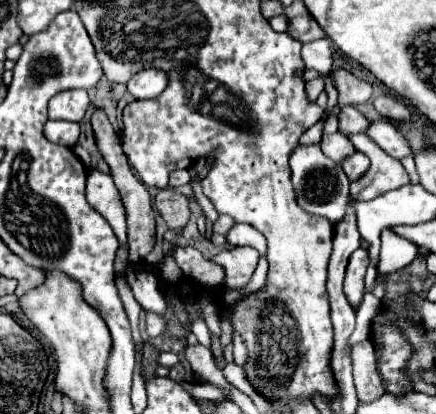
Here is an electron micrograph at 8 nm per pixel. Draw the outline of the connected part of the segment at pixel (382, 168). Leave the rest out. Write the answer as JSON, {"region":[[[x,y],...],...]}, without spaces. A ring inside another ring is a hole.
{"region":[[[349,134],[349,140],[359,152],[367,154],[371,160],[369,170],[359,180],[351,182],[351,196],[355,196],[355,200],[371,200],[379,194],[385,194],[387,190],[401,188],[409,182],[409,176],[401,162],[391,158],[377,144],[371,144],[365,134]]]}

